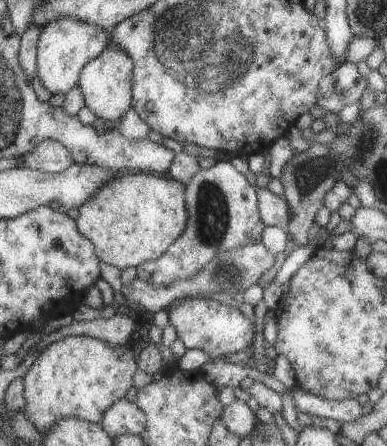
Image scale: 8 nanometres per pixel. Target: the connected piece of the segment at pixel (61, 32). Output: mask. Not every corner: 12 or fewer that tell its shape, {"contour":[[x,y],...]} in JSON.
{"contour":[[60,18],[41,29],[38,76],[55,95],[79,84],[108,31]]}

